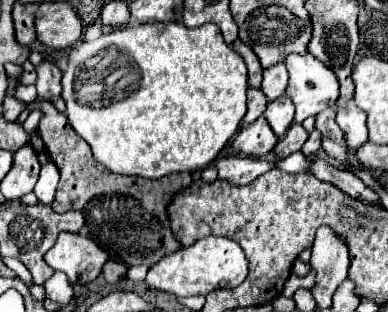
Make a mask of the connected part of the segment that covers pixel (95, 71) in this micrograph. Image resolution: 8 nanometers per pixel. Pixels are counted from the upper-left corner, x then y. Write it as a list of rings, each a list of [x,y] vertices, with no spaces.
[[[148,22],[148,24],[136,24],[126,26],[120,30],[114,30],[110,34],[102,34],[96,40],[82,42],[78,48],[74,48],[68,56],[68,68],[62,76],[62,98],[66,100],[66,116],[70,126],[90,144],[94,158],[104,164],[114,174],[132,174],[132,176],[144,176],[144,178],[162,178],[170,172],[194,172],[204,170],[220,150],[226,146],[226,142],[236,134],[240,120],[246,114],[246,90],[248,90],[248,70],[242,56],[224,42],[222,32],[214,24],[206,24],[200,28],[186,28],[178,22]]]

